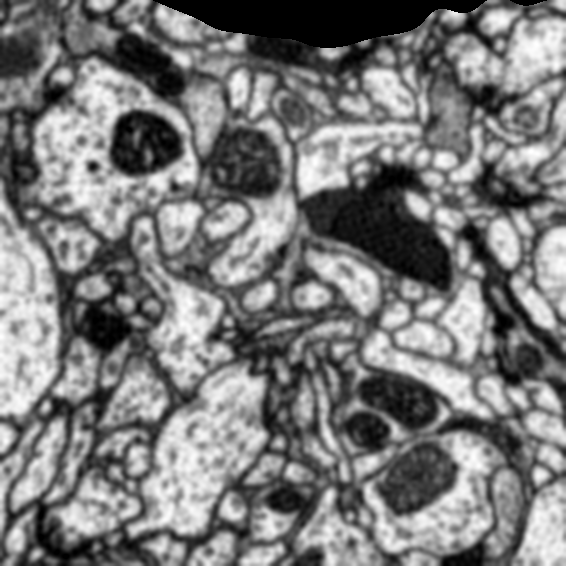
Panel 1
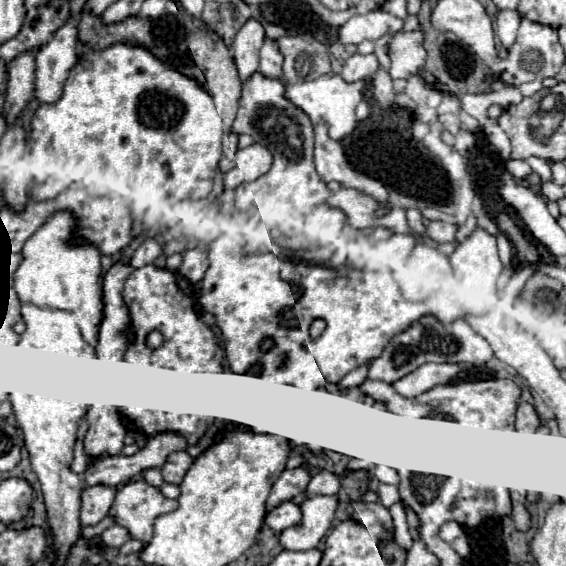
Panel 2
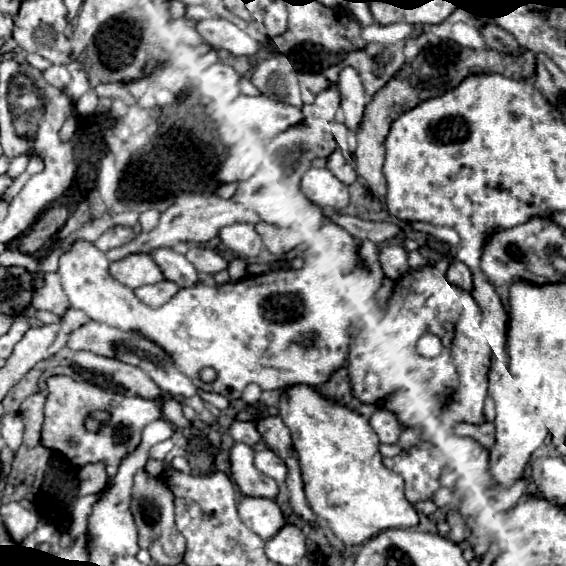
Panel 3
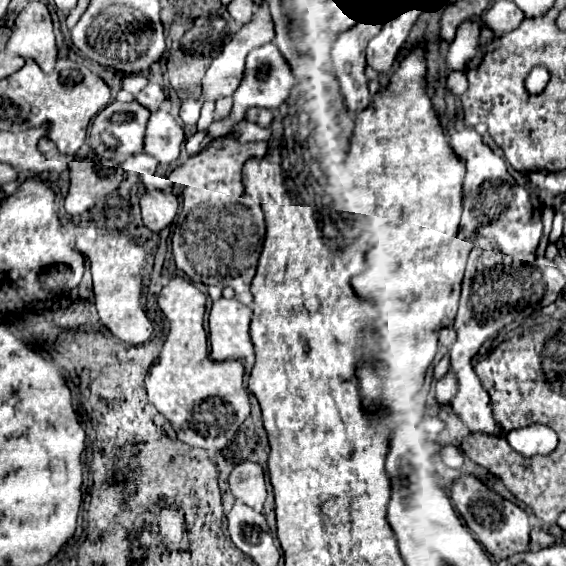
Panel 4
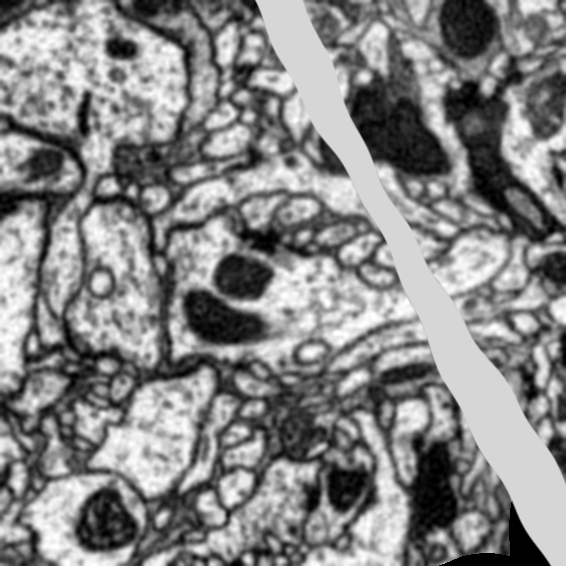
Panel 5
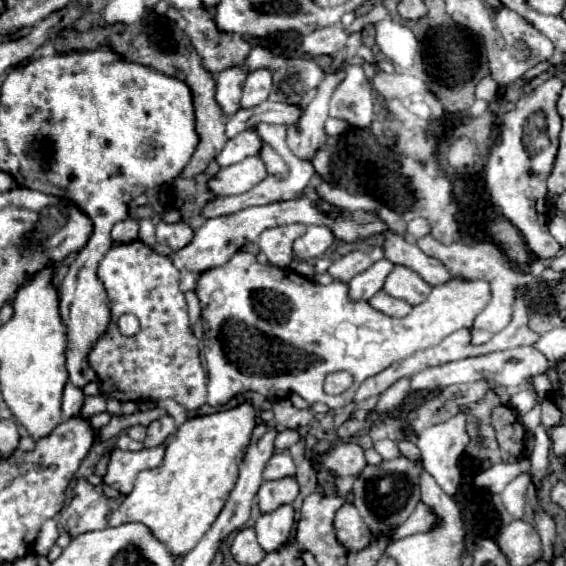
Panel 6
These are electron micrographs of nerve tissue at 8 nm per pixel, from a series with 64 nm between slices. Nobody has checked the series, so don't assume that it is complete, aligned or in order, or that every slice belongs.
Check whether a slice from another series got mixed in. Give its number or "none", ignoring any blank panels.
4

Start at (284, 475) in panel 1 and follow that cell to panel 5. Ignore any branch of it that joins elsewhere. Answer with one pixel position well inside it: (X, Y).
(253, 408)

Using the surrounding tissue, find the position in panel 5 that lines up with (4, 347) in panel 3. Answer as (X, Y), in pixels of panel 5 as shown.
(556, 330)

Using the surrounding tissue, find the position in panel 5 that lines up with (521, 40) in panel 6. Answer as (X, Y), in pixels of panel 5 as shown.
(536, 17)

